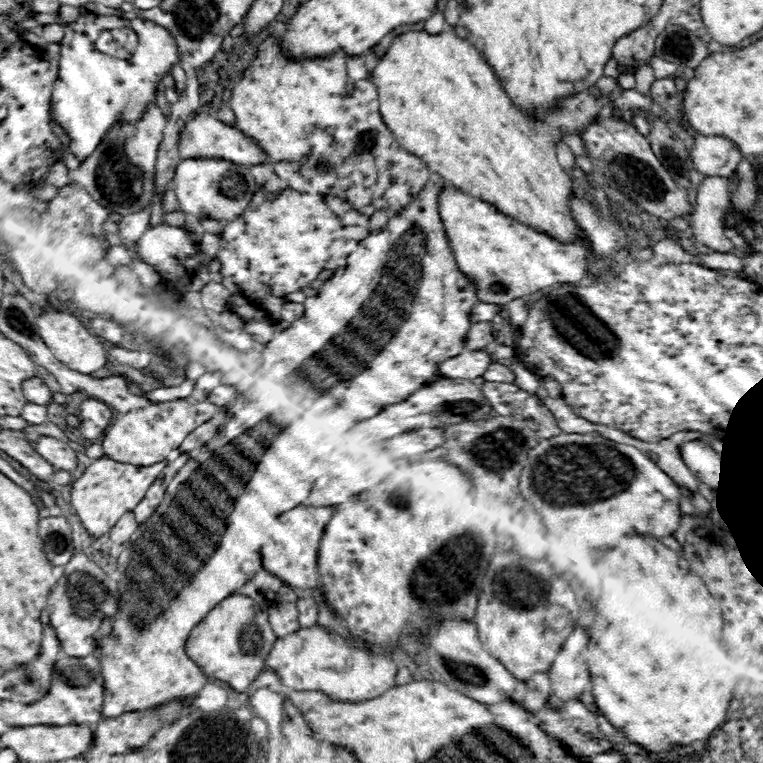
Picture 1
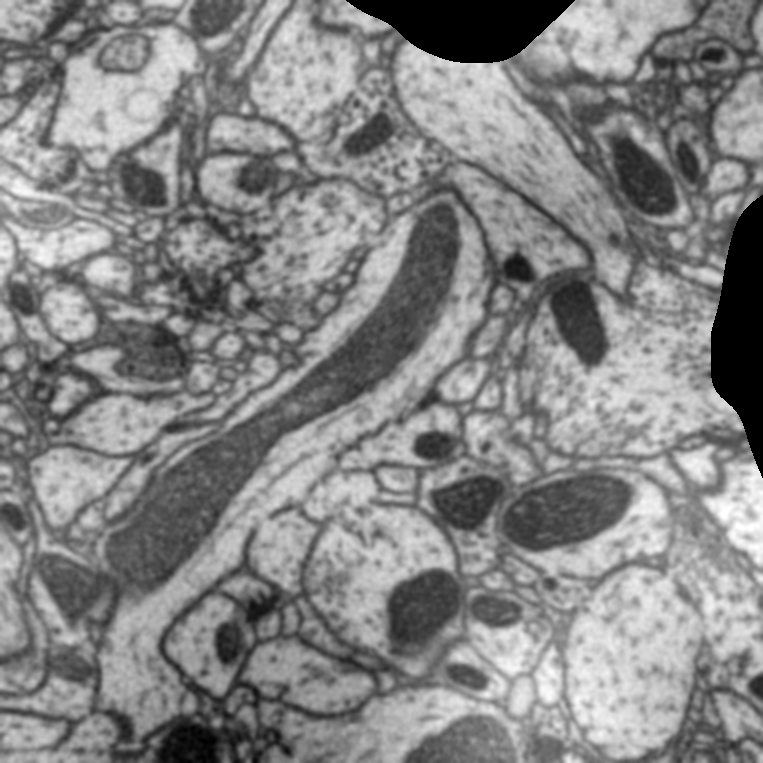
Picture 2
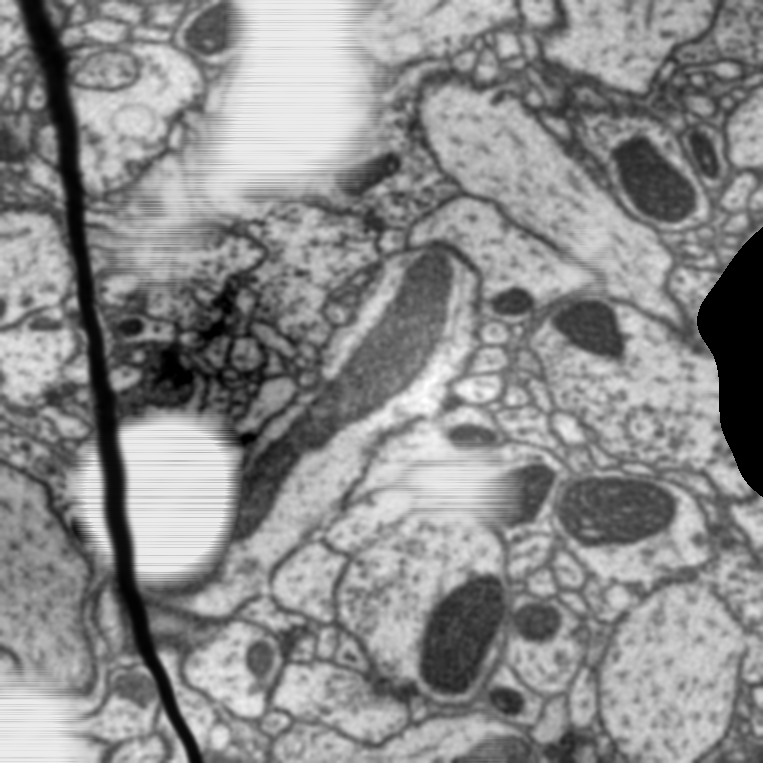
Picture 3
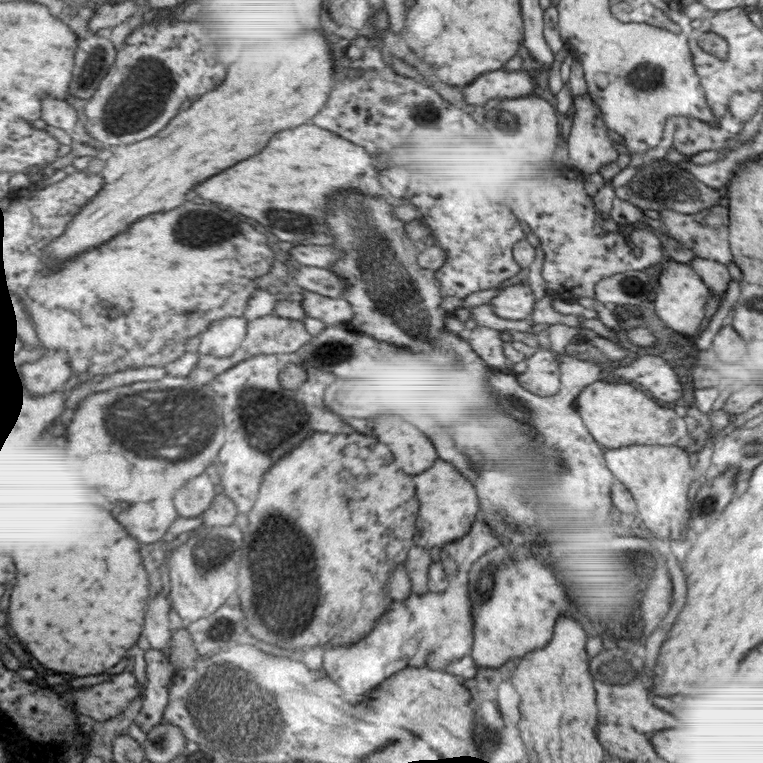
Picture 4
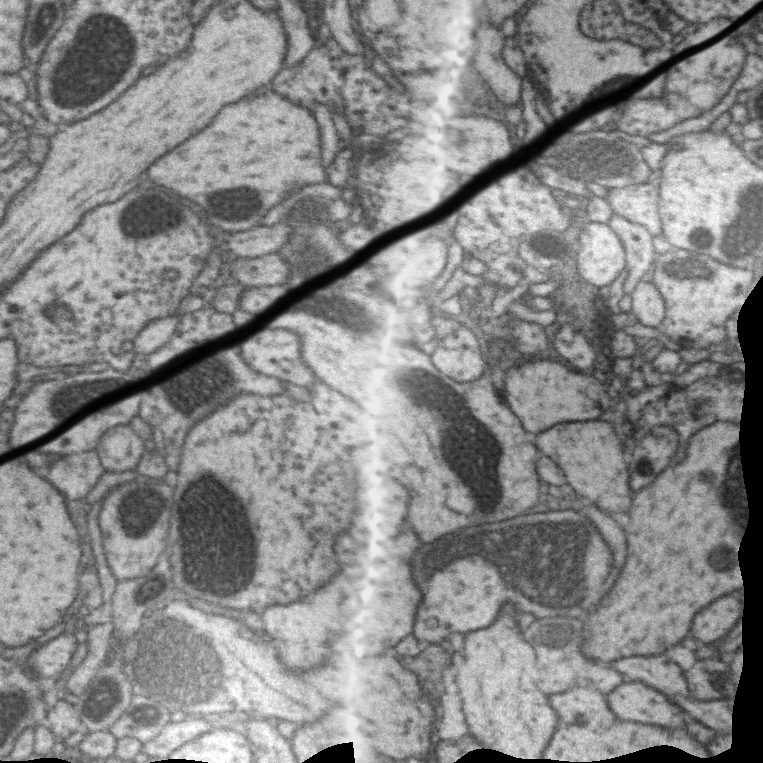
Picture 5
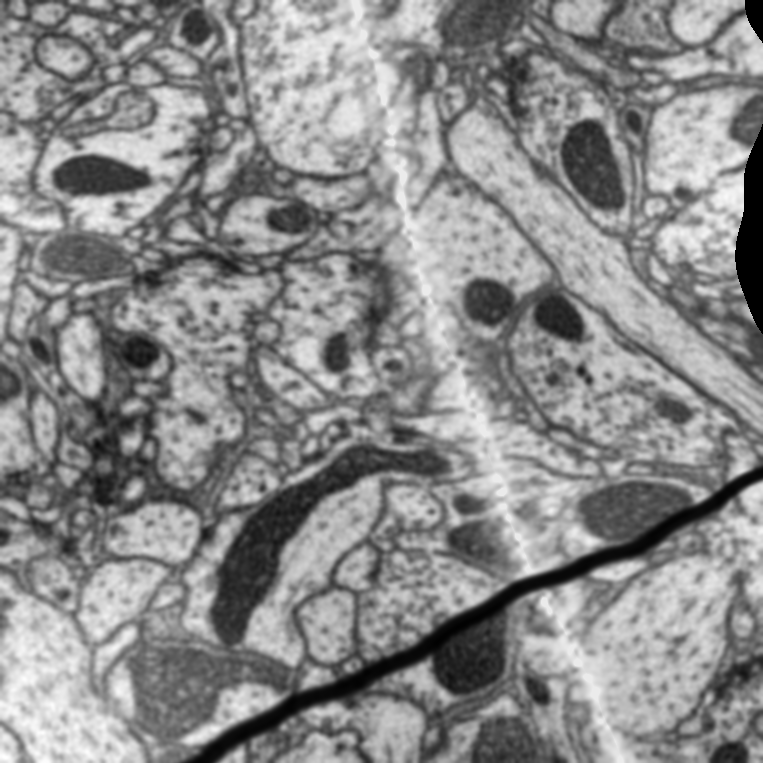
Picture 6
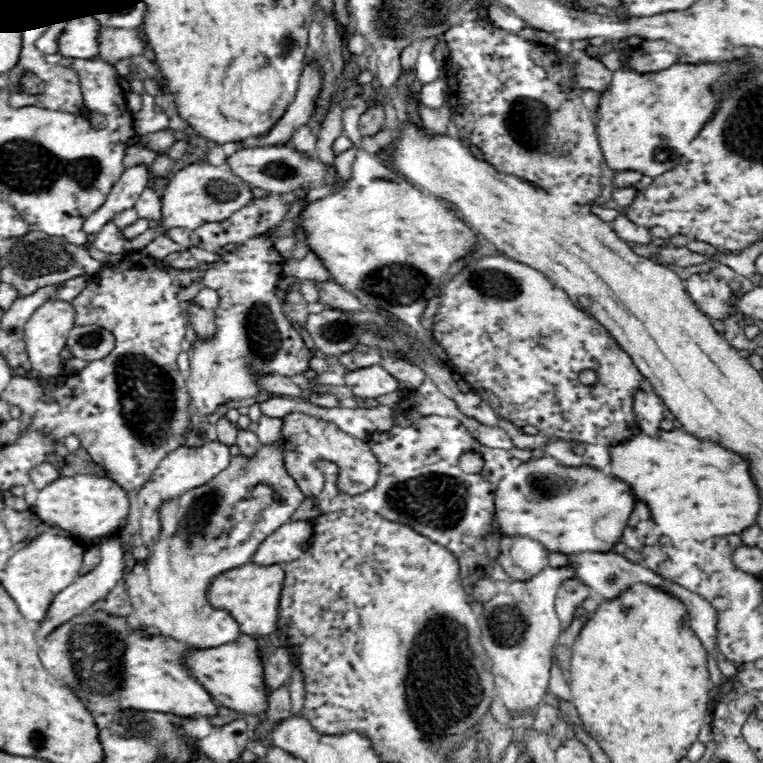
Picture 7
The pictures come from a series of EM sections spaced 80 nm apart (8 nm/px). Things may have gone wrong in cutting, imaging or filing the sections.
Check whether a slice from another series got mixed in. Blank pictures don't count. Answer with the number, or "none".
none

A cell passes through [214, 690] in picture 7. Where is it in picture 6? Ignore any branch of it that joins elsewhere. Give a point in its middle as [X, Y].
[392, 734]

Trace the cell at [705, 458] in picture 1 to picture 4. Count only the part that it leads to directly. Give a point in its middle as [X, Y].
[52, 370]

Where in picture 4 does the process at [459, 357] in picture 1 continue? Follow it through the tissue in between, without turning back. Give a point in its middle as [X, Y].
[338, 312]

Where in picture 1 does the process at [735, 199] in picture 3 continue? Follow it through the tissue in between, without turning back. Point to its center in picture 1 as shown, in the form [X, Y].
[711, 156]

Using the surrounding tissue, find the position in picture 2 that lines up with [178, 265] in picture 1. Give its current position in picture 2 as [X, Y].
[203, 261]

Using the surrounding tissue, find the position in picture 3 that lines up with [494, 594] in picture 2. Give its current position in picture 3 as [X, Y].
[541, 596]

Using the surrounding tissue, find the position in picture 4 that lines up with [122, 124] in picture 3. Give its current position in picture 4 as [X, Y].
[619, 60]

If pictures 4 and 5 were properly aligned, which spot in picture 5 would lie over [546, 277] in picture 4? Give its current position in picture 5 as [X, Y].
[464, 236]

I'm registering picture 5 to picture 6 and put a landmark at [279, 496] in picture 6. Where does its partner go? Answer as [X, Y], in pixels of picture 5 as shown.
[429, 377]

